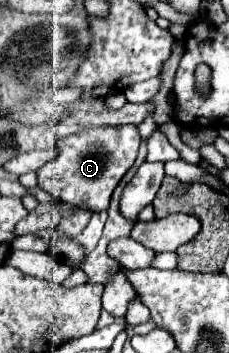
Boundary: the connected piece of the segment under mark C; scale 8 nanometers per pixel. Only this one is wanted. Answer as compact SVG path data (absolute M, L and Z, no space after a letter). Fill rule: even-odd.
M133 124L93 128L83 130L81 134L67 136L57 142L59 156L55 160L49 160L37 170L39 186L53 198L83 206L91 212L107 210L115 186L137 158L137 148L139 148L139 130Z

